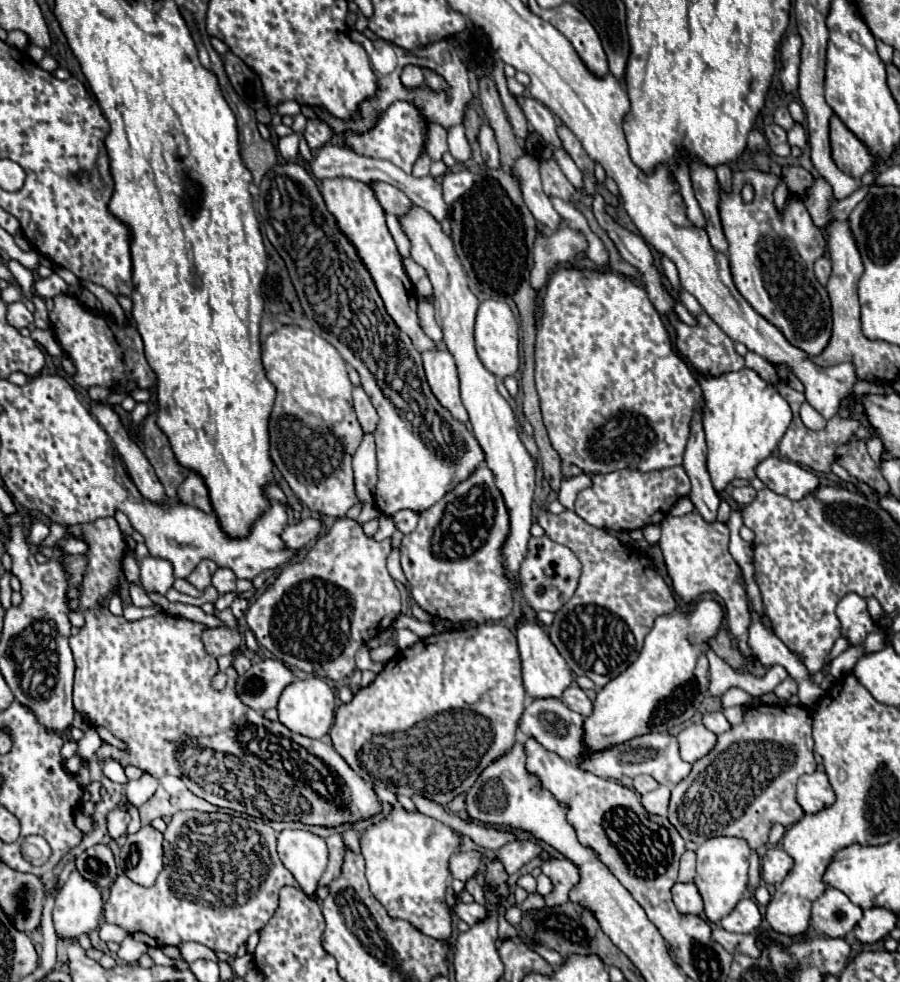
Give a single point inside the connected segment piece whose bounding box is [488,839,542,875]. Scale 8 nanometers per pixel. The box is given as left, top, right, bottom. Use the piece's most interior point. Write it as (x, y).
(514, 855)

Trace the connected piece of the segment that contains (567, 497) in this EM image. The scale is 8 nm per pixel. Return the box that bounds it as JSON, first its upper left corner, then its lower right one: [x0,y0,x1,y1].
[558,475,590,509]

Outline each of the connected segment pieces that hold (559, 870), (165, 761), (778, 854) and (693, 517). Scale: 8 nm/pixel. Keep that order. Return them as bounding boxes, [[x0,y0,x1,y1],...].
[[542,859,580,907],[70,605,382,827],[762,847,794,885],[660,511,750,655]]

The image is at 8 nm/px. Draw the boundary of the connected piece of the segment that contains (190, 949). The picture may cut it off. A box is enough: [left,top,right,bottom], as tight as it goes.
[180,943,218,963]

